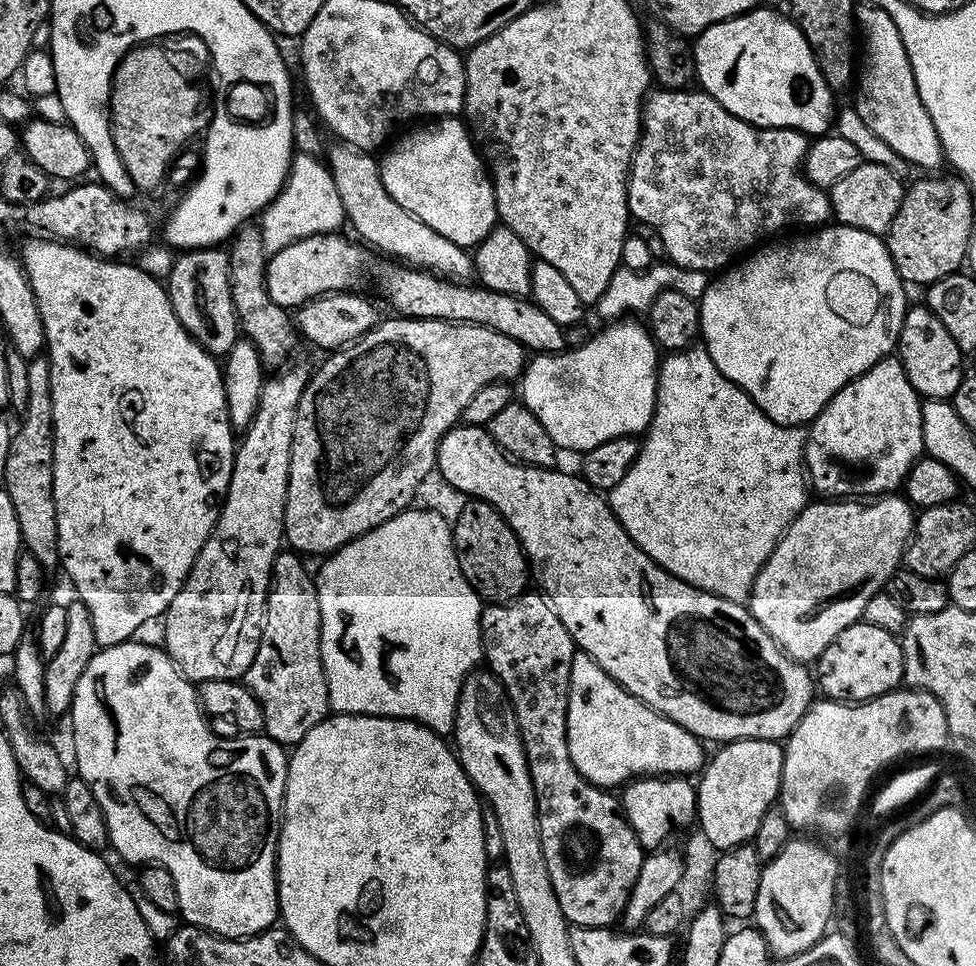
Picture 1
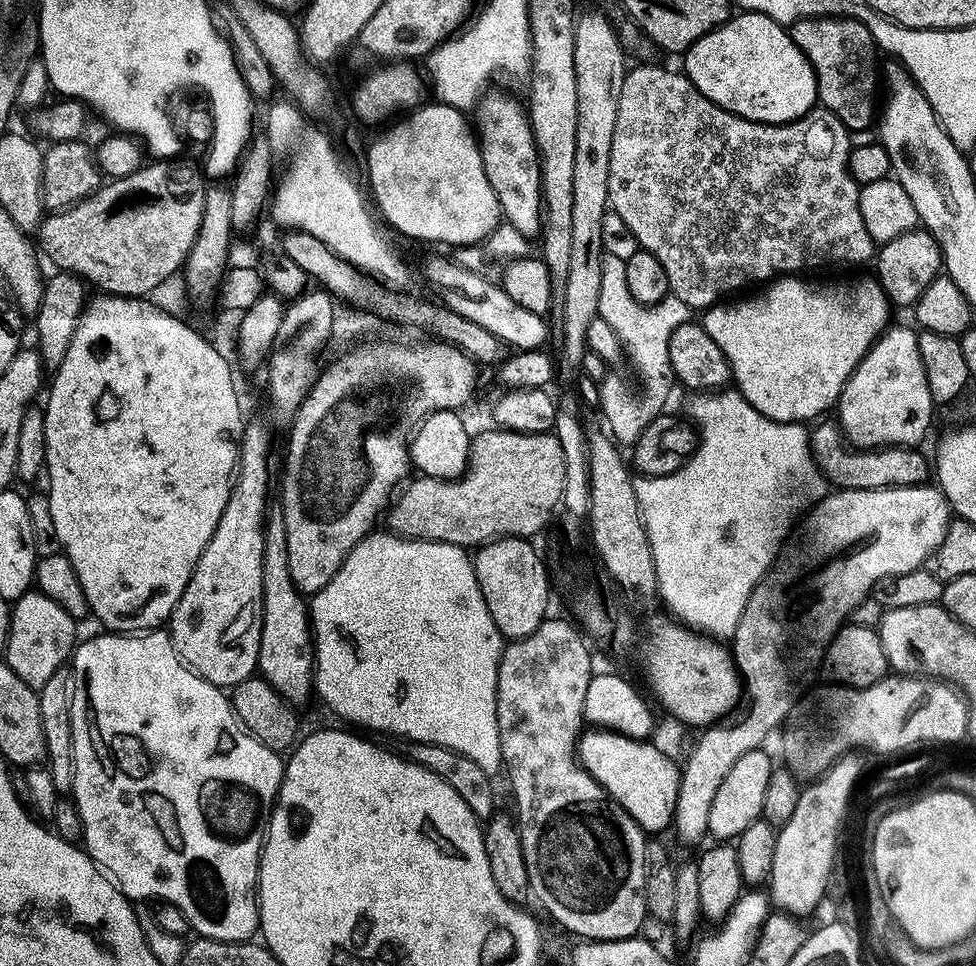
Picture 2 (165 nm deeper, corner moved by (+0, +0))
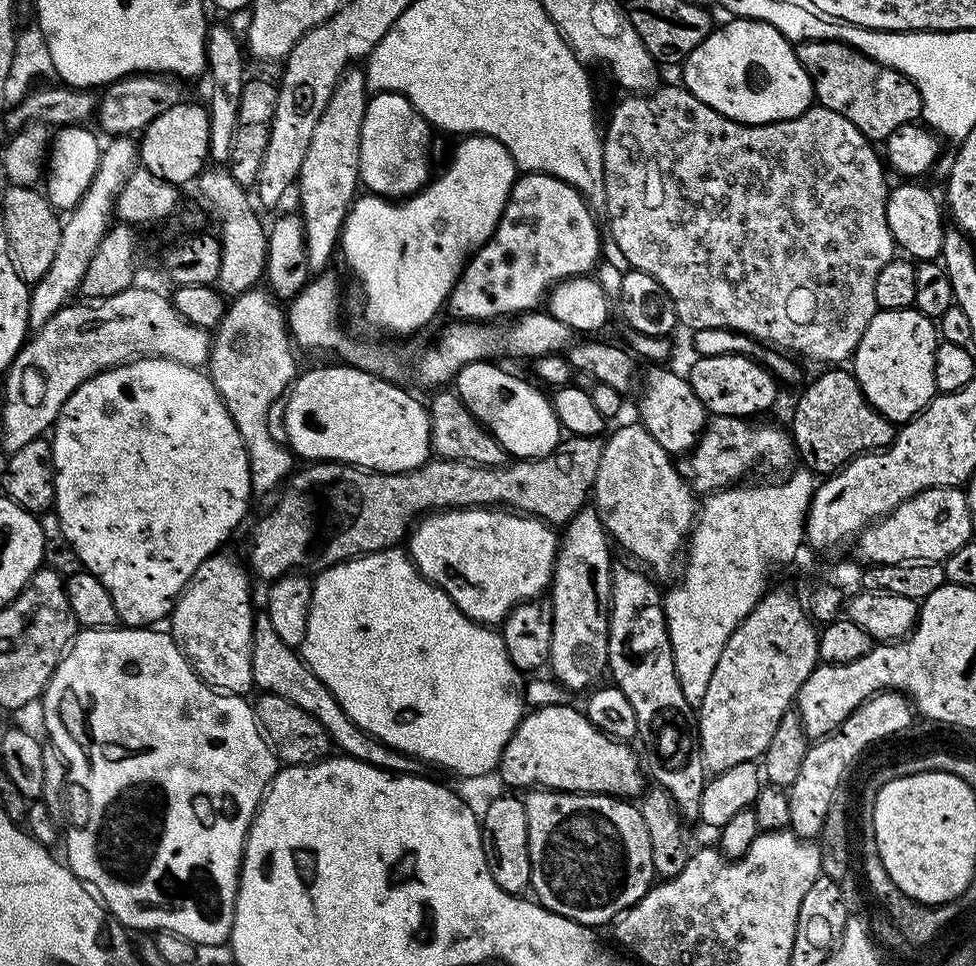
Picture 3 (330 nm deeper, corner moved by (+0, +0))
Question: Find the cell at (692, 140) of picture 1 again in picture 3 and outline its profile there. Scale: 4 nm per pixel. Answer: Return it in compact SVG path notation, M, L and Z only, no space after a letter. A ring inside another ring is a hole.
M668 84L647 94L628 94L623 98L625 100L613 110L608 120L608 129L605 127L602 132L606 186L603 211L608 212L611 243L622 250L629 269L650 274L672 299L677 321L692 332L725 328L728 332L750 336L753 341L772 344L768 346L781 353L805 356L816 364L824 364L820 366L840 366L851 361L866 326L870 326L870 318L874 318L878 310L874 282L878 282L882 266L886 266L897 251L886 222L890 184L884 181L886 168L881 153L872 149L875 148L873 141L867 140L857 128L846 122L842 114L834 114L834 110L819 106L807 108L798 118L755 125L741 124L739 120L724 116L706 106L706 102L694 98L694 94L683 86L675 88Z

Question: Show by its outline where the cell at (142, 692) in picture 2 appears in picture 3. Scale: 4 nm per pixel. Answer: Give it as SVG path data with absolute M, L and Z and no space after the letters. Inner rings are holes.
M127 626L86 628L77 631L72 643L68 646L68 651L64 653L63 658L60 659L60 664L54 670L54 674L48 683L48 689L45 690L42 697L42 705L44 704L44 728L52 735L53 741L51 740L51 743L65 757L71 758L71 756L76 756L80 752L81 758L84 759L84 765L81 766L80 772L73 771L70 780L71 783L76 783L84 791L84 800L88 803L89 810L92 811L85 818L84 824L76 824L69 830L68 837L64 840L65 846L68 847L66 863L79 880L83 880L85 884L94 889L95 895L99 897L104 907L124 925L125 929L133 930L132 928L137 928L135 931L140 934L155 934L162 930L170 930L174 934L182 934L182 938L186 938L190 943L197 946L203 946L203 944L220 944L223 940L225 943L232 935L232 923L234 922L234 910L236 909L236 891L240 885L240 862L244 858L244 840L248 837L248 828L252 824L252 819L256 816L256 809L260 807L260 802L264 798L264 791L267 790L268 783L276 777L278 761L276 755L266 746L266 742L262 738L260 728L256 724L253 705L249 701L247 704L247 699L244 696L234 696L226 692L221 692L211 688L209 684L204 683L191 664L188 663L184 653L180 651L180 648L176 644L176 641L172 639L171 635L167 631L156 631L160 630L152 626L147 628L129 628ZM116 831L120 831L116 836L116 845L104 844L104 835L112 836Z

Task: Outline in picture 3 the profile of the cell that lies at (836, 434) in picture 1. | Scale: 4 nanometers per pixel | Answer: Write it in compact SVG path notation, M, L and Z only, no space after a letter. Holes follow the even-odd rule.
M915 306L902 310L877 310L870 318L870 326L862 334L856 353L850 361L850 371L855 376L862 394L887 420L907 422L916 417L937 395L934 382L934 354L938 343L938 328L933 317L924 316Z

